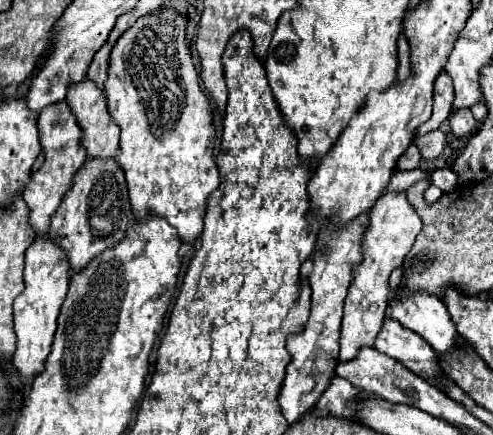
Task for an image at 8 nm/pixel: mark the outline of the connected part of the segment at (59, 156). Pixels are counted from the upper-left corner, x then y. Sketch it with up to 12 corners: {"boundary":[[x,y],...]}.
{"boundary":[[64,101],[42,111],[46,153],[24,201],[46,235],[86,157]]}

